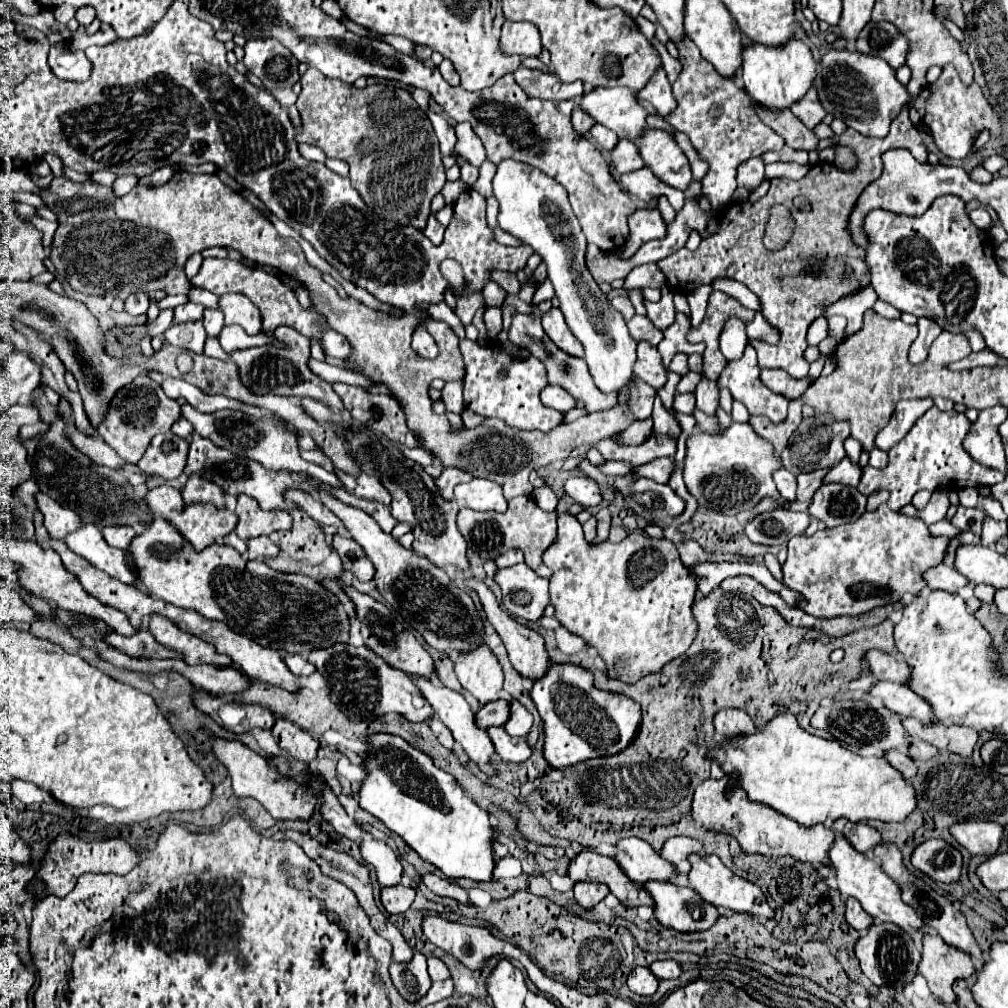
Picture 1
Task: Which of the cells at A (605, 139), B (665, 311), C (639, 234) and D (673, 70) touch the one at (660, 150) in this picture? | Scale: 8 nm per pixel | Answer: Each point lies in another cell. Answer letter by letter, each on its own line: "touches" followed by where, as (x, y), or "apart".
A: apart
B: apart
C: apart
D: apart

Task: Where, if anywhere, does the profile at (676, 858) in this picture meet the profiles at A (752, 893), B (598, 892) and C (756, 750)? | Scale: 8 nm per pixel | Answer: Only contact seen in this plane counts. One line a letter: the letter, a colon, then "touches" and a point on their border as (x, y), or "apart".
A: touches (689, 860)
B: apart
C: apart

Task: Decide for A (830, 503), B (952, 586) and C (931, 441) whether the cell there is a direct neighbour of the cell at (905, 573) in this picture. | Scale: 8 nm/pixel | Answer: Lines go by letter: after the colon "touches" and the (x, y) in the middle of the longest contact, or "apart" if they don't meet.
A: touches (845, 523)
B: touches (926, 570)
C: touches (892, 507)

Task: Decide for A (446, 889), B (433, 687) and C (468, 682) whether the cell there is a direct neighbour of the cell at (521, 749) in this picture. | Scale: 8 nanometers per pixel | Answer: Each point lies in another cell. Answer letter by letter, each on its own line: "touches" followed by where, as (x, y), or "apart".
A: apart
B: touches (491, 742)
C: apart

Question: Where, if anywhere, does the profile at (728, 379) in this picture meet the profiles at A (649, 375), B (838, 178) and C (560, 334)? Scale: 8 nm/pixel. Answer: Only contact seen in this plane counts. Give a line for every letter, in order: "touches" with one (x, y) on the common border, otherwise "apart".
A: apart
B: touches (756, 354)
C: apart

